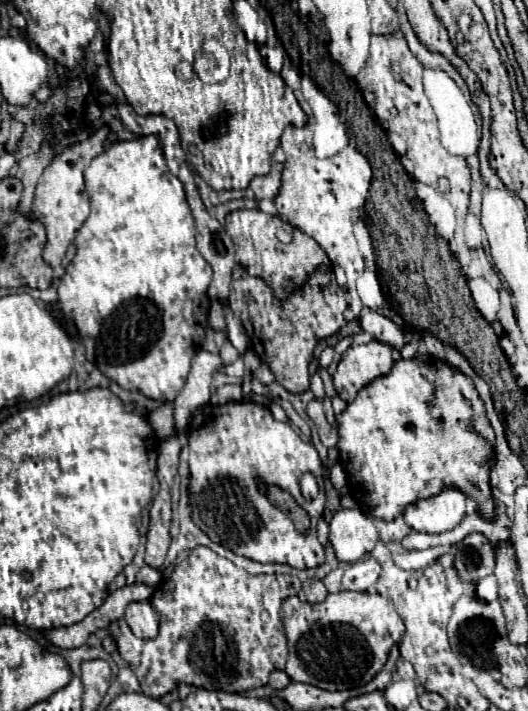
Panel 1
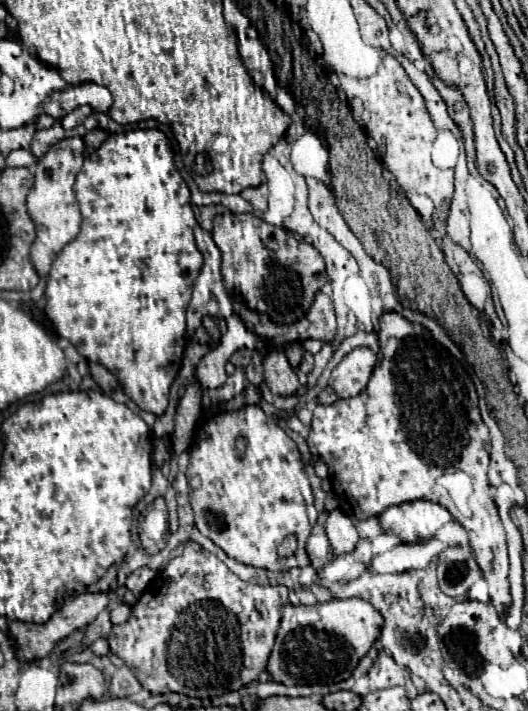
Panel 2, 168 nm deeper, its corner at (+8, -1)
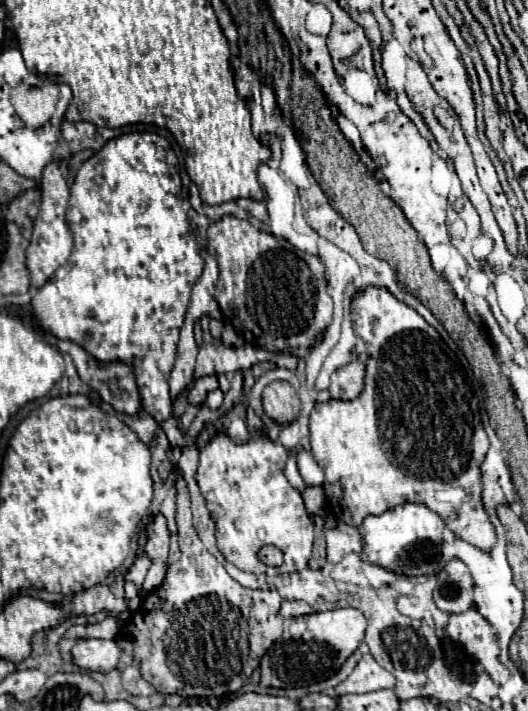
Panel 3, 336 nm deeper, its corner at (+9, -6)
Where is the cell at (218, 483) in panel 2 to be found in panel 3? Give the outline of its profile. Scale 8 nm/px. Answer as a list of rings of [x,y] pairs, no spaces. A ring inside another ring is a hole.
[[[254,431],[250,441],[244,445],[236,445],[226,435],[216,435],[200,451],[196,483],[202,491],[202,497],[206,499],[208,511],[216,523],[216,545],[218,545],[220,553],[226,557],[226,561],[236,565],[242,571],[278,575],[278,573],[300,571],[308,565],[314,540],[314,523],[304,507],[302,495],[284,477],[286,459],[288,459],[288,451],[282,445],[274,443],[264,431]],[[264,545],[274,545],[284,553],[282,567],[268,567],[258,559],[258,551]]]

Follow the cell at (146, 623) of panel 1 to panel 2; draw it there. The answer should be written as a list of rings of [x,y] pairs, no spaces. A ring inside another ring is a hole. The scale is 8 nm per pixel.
[[[119,604],[115,610],[111,610],[111,622],[113,624],[123,624],[123,622],[127,622],[129,614],[131,614],[131,608],[127,604]]]

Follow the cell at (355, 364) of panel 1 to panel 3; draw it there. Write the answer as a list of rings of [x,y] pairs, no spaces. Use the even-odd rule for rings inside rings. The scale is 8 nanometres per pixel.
[[[352,361],[332,375],[332,383],[328,387],[334,399],[356,399],[364,389],[364,373],[366,365],[362,361]]]

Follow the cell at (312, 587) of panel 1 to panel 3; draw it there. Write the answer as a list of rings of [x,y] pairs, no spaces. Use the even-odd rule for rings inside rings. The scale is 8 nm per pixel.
[[[285,600],[281,604],[279,613],[283,619],[289,619],[292,617],[308,615],[308,613],[312,613],[312,611],[314,611],[314,609],[310,609],[310,605],[303,601]]]

